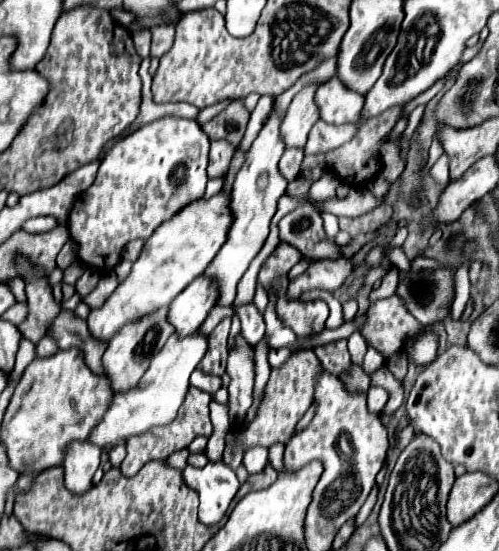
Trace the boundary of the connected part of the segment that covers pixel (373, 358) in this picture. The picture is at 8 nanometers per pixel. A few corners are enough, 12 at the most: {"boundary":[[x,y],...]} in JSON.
{"boundary":[[368,343],[368,353],[362,363],[366,373],[376,371],[386,363],[382,353],[374,353]]}

